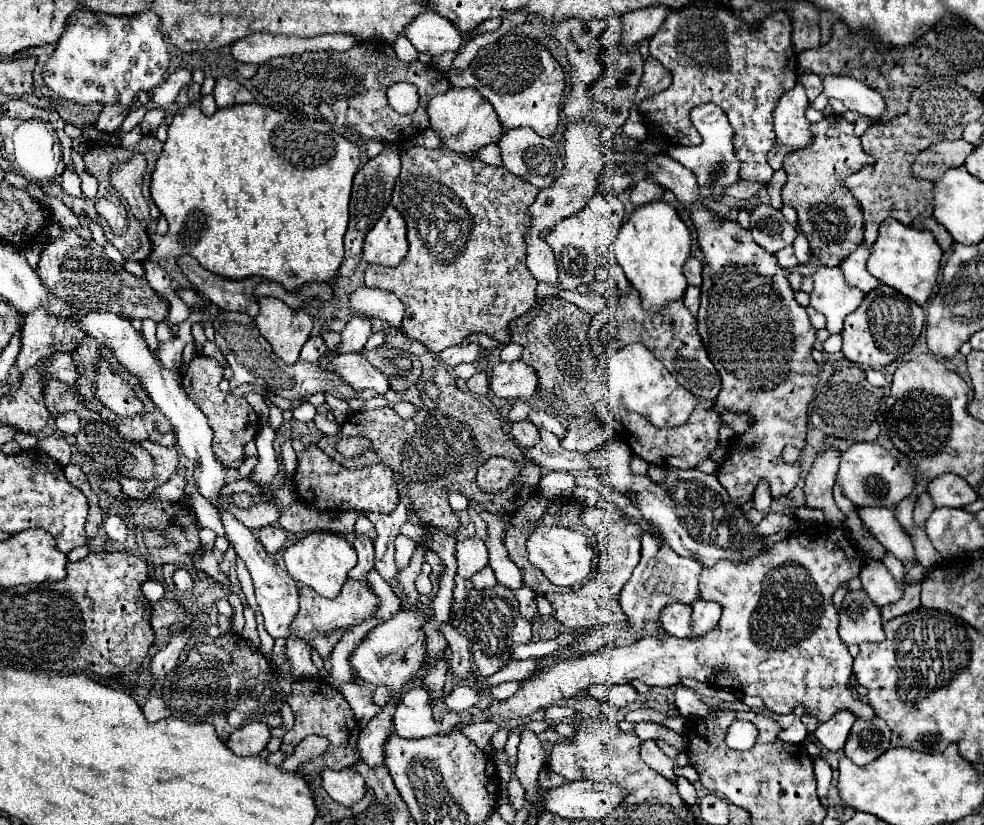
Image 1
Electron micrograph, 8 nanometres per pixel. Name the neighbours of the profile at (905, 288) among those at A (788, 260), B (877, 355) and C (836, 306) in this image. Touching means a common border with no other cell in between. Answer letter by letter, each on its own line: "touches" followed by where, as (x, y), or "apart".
A: apart
B: touches (904, 295)
C: apart

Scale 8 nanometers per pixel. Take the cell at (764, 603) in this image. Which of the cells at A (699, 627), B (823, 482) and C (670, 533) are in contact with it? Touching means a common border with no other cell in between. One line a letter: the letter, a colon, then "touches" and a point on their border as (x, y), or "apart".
A: touches (716, 623)
B: touches (833, 527)
C: touches (737, 563)

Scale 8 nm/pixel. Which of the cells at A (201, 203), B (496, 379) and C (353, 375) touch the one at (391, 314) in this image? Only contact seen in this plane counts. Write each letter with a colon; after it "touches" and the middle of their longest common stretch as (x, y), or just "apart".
A: apart
B: apart
C: apart

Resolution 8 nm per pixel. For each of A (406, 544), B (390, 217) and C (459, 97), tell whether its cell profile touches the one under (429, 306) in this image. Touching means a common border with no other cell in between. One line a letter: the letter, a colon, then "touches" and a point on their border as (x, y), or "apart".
A: apart
B: touches (405, 235)
C: touches (457, 154)

